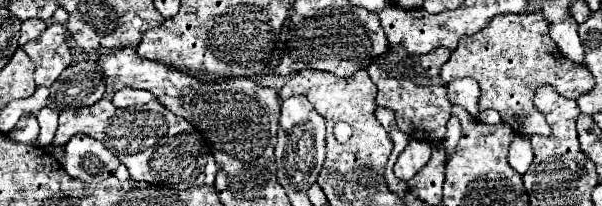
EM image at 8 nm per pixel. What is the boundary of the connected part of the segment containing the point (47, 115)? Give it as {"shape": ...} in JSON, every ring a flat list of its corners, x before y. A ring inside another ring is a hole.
{"shape":[[45,107,45,109,39,111,37,119,45,119,45,123,41,123,41,133,39,133,37,141,35,141,37,147,47,147,47,145,51,145,51,141,53,141,53,137,55,137,55,131,57,131,57,117,59,117,59,113,53,111,53,109,47,109,47,107]]}

